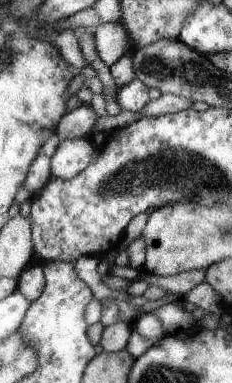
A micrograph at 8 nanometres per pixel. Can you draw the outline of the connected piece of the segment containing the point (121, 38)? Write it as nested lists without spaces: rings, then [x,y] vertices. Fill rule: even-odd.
[[[121,21],[100,23],[94,29],[93,39],[98,56],[109,68],[134,48]]]

